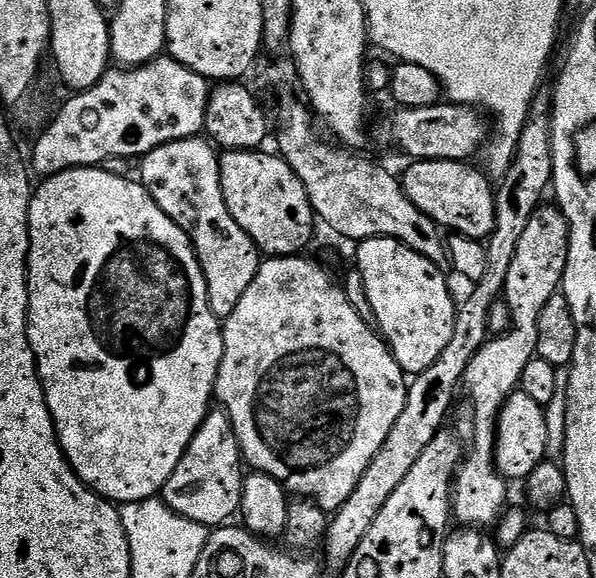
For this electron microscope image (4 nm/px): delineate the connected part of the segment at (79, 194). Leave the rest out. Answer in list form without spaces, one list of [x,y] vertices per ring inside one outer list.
[[[100,166],[90,168],[68,168],[65,172],[59,172],[56,176],[49,176],[43,181],[41,188],[37,187],[32,193],[32,198],[28,202],[28,341],[32,347],[32,352],[36,356],[36,369],[40,372],[40,381],[44,387],[44,397],[48,403],[48,409],[52,415],[52,421],[56,427],[56,437],[60,440],[60,448],[64,451],[64,457],[68,459],[68,465],[76,472],[76,477],[80,479],[86,487],[92,489],[105,500],[119,506],[130,502],[140,502],[151,500],[157,494],[163,493],[166,482],[170,474],[182,462],[194,434],[204,424],[204,420],[210,411],[216,391],[216,375],[222,362],[224,353],[224,334],[222,331],[222,320],[210,310],[208,301],[208,291],[206,290],[206,278],[200,269],[200,263],[196,257],[196,251],[192,249],[192,239],[182,231],[177,224],[154,202],[151,194],[144,189],[143,184],[135,179],[118,177],[116,174],[107,173]]]

